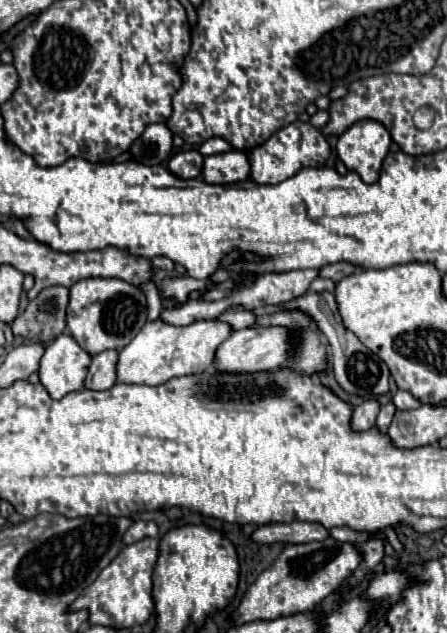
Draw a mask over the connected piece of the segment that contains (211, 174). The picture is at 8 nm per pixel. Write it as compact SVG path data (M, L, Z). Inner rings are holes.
M227 151L205 157L203 179L213 185L227 185L245 181L249 177L249 159L245 151Z

